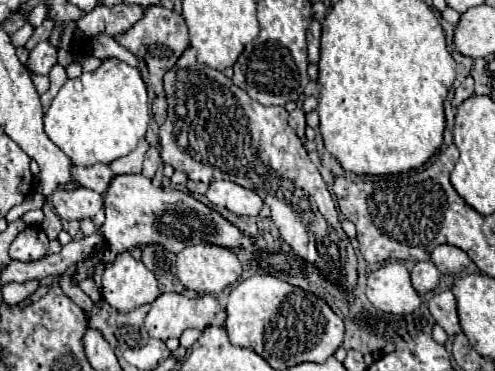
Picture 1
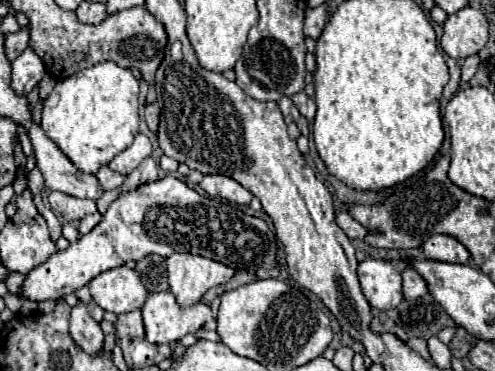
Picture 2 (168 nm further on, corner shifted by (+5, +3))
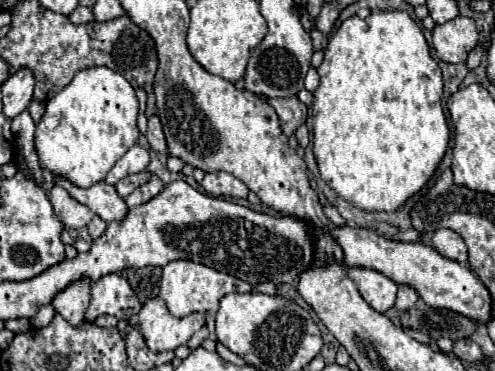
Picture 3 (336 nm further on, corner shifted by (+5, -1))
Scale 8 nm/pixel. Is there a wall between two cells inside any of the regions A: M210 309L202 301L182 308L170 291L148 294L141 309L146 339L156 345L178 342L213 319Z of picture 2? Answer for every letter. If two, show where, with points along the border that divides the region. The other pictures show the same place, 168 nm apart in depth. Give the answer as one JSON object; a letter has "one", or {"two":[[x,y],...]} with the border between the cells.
{"A":"one"}

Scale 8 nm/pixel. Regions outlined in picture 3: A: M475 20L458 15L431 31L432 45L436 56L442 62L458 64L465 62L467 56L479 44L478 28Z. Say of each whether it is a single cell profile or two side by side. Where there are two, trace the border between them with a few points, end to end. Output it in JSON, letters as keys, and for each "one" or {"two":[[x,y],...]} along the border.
{"A":"one"}

